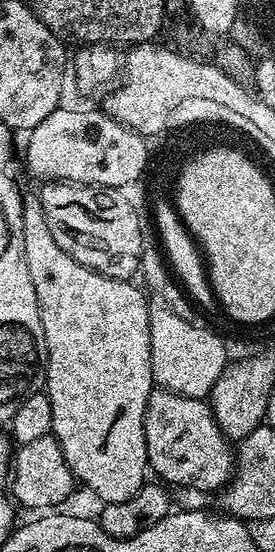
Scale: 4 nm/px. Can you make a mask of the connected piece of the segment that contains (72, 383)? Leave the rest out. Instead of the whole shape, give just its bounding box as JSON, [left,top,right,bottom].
[23,194,155,505]

